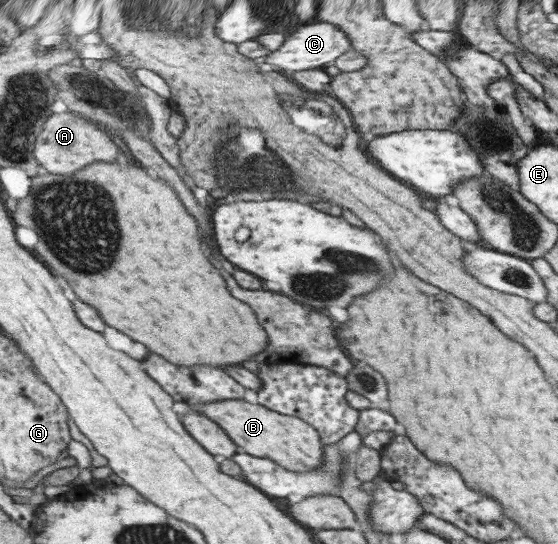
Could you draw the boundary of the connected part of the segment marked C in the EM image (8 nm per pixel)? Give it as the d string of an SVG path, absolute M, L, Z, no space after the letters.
M312 21L301 24L295 32L286 37L277 50L265 55L262 61L267 68L288 75L301 70L325 68L327 62L335 61L349 48L349 41L339 26L335 26L333 23Z

